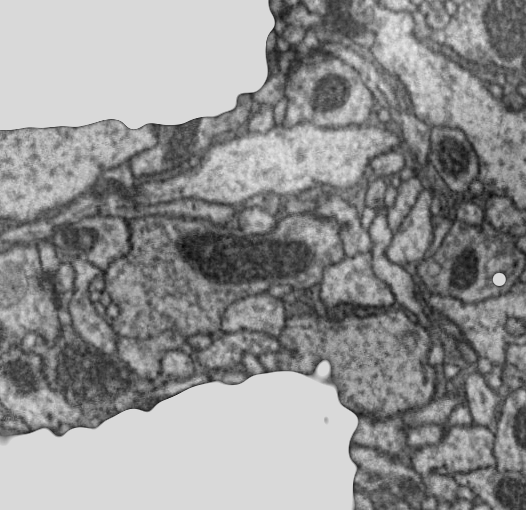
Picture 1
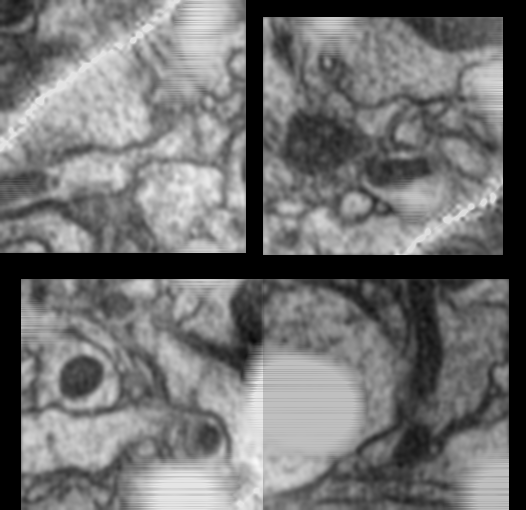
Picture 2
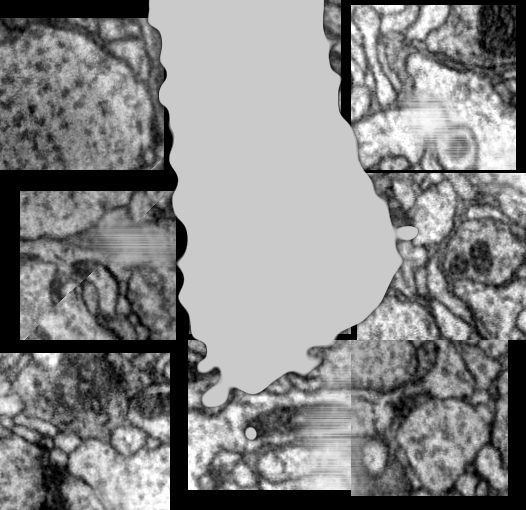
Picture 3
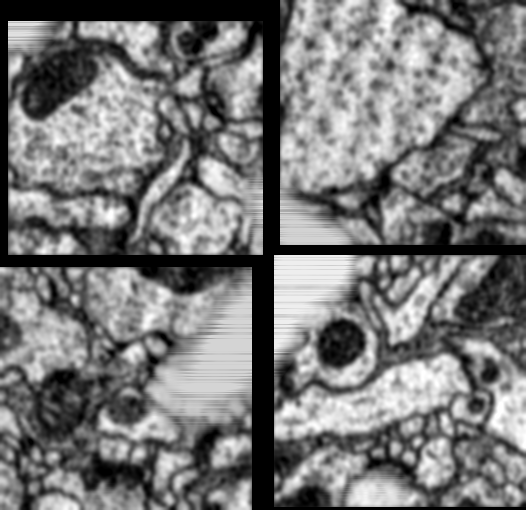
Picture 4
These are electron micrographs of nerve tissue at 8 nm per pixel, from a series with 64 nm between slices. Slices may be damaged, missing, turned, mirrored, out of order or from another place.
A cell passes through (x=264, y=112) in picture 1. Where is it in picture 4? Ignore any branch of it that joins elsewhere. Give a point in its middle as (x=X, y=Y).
(x=525, y=134)

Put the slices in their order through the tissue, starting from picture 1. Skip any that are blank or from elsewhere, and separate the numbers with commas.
1, 2, 3, 4

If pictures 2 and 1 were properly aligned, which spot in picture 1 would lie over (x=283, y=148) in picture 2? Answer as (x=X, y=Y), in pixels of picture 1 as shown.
(x=50, y=381)

